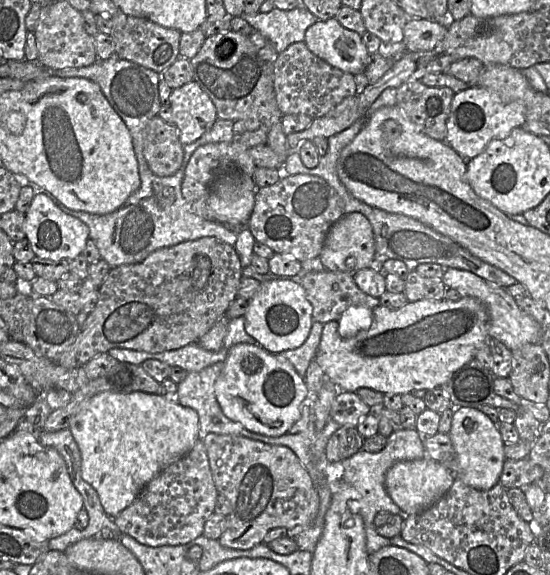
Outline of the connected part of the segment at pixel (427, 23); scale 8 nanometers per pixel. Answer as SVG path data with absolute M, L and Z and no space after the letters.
M411 18L404 27L404 45L407 52L427 51L445 37L447 20Z

